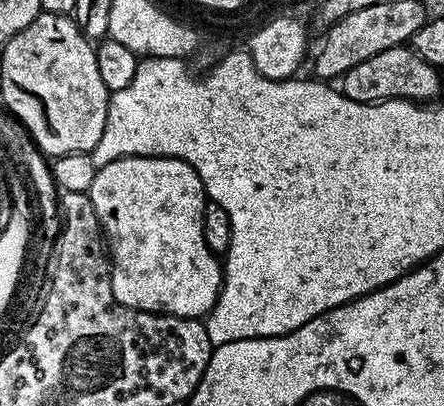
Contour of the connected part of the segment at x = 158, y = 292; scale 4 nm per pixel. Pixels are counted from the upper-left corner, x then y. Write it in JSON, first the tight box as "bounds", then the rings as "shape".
{"bounds":[88,153,224,320],"shape":[[[139,153],[129,155],[123,159],[113,159],[108,165],[95,170],[94,180],[88,194],[94,206],[96,217],[102,226],[105,242],[108,244],[108,254],[112,260],[110,268],[112,293],[116,297],[116,301],[120,301],[120,305],[131,307],[137,311],[152,311],[163,315],[175,315],[181,319],[201,320],[210,314],[222,288],[224,267],[220,262],[219,256],[214,255],[208,249],[208,241],[204,241],[204,209],[208,200],[206,188],[202,185],[202,177],[196,173],[196,169],[192,165],[188,165],[184,159],[173,159],[171,155],[161,153]]]}

